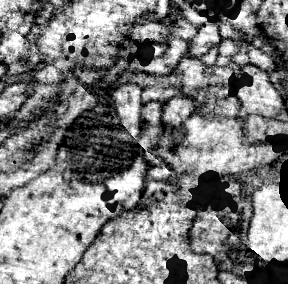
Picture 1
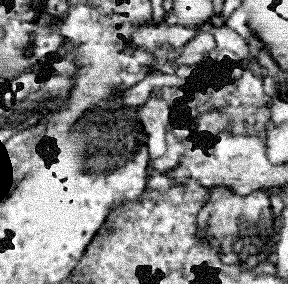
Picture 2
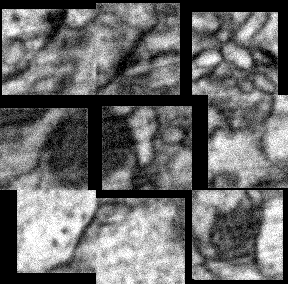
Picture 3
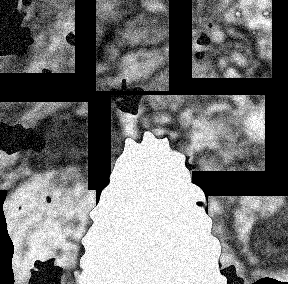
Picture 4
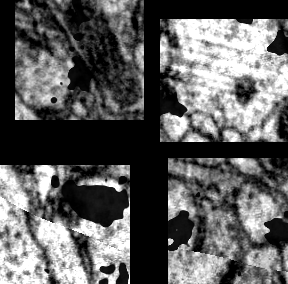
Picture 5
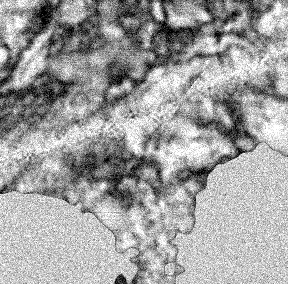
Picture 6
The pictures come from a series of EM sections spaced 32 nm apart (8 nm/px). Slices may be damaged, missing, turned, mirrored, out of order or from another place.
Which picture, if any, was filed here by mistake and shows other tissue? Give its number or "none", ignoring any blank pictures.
5

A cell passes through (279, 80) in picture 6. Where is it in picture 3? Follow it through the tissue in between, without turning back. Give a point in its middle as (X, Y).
(285, 102)

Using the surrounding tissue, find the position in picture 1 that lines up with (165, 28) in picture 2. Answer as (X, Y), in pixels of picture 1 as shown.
(170, 21)

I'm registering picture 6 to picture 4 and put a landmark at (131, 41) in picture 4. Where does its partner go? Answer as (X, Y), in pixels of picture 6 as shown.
(159, 56)

